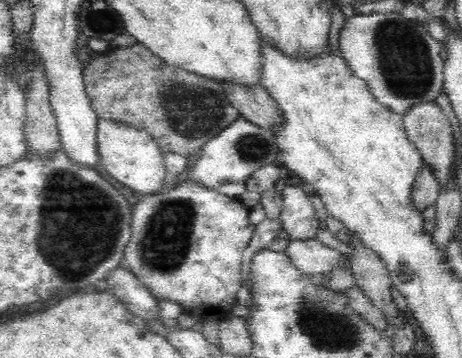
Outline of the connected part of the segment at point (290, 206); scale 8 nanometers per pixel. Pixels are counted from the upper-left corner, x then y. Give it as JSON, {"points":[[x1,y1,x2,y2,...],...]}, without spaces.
{"points":[[281,183,283,205,279,214,282,228,291,240,316,238,319,219,307,194,297,185]]}

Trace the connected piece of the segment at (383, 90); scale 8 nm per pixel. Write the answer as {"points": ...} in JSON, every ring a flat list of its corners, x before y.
{"points":[[396,12,356,13,344,22,339,40,344,63,366,83,376,102,392,112,404,115,410,107,435,102,442,94,444,51,426,26]]}

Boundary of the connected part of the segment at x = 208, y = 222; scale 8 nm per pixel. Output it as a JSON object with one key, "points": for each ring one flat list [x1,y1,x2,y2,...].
{"points":[[184,181,175,189,162,191,148,195,142,198,136,206,134,206,132,214,132,236,125,246,125,255,123,260,128,265,128,268,134,273,134,276,144,284,149,292,158,301,169,300,175,302,183,308,183,312,200,319,208,321,220,321,224,316,230,315,231,308,237,303,237,294,243,284,241,279,242,274,242,252,248,248,248,244,256,234,255,225,248,219,250,208,242,203,241,199,229,197,220,194,216,189,206,189,201,184]]}

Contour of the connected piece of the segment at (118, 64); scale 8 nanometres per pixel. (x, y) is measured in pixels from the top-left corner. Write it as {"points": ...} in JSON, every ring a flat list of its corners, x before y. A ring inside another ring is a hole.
{"points":[[142,44,128,49,115,48,106,55,100,54,99,58,86,62,83,66,82,79,84,93,89,98,96,116,149,132,163,153,176,152,193,159,202,152,203,144,206,144,210,137,241,117,227,99,223,84,178,67,171,67]]}

